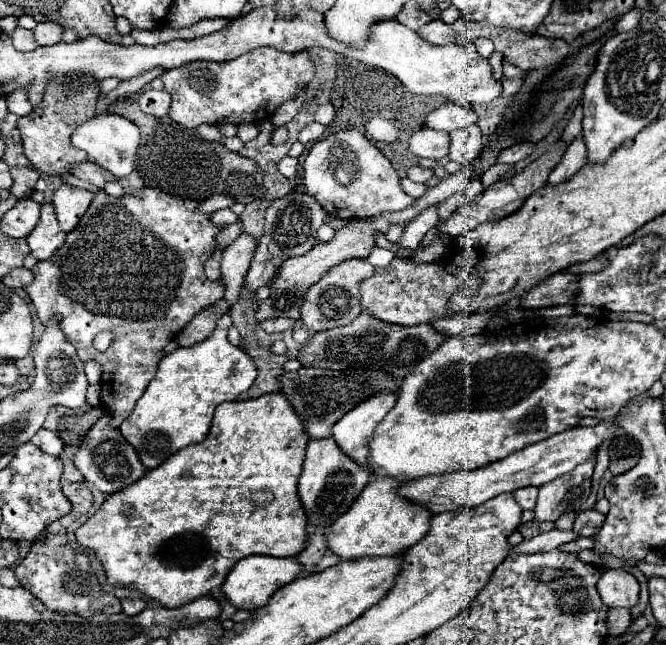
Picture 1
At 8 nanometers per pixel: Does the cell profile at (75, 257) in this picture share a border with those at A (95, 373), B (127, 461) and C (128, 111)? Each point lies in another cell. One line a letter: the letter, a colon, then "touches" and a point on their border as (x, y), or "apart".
A: touches (99, 364)
B: touches (111, 418)
C: touches (172, 194)

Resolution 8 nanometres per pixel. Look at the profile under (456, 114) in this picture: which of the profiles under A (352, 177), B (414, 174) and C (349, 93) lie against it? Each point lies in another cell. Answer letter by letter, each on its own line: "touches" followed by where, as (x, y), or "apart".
A: apart
B: apart
C: touches (431, 111)

